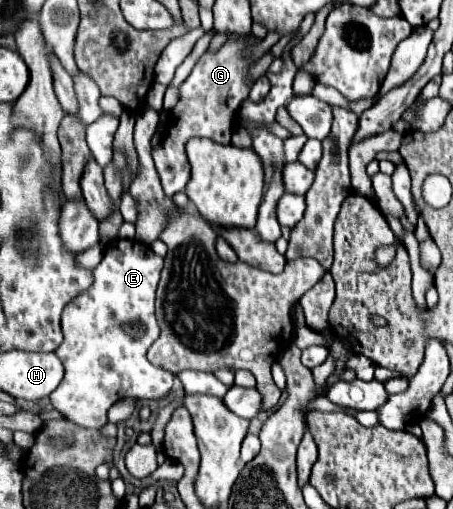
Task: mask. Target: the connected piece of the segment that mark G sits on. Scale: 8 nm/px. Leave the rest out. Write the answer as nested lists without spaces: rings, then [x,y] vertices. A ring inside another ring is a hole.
[[[233,37],[217,51],[207,49],[195,63],[187,81],[179,87],[179,101],[169,113],[167,131],[161,143],[151,151],[167,197],[173,197],[175,193],[183,191],[189,181],[189,161],[185,155],[185,143],[191,137],[207,137],[217,143],[229,145],[239,105],[249,97],[251,91],[249,69],[257,63],[257,59],[247,57],[249,49],[251,41],[247,41],[247,37]]]

